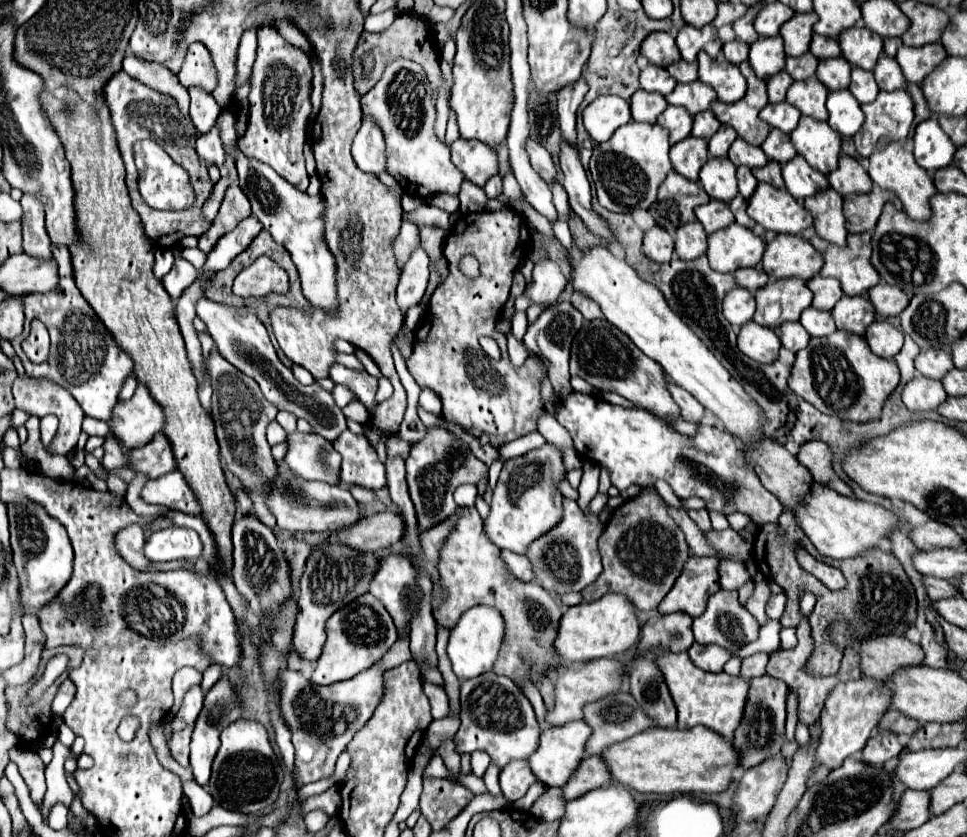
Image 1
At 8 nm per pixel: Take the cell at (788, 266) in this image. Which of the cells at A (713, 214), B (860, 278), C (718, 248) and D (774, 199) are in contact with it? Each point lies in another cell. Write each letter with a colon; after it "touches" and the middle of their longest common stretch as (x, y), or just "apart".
A: apart
B: touches (818, 251)
C: touches (762, 254)
D: touches (789, 233)

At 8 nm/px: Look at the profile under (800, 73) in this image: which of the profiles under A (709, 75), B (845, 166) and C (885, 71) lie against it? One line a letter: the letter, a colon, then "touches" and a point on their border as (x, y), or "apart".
A: apart
B: apart
C: apart

